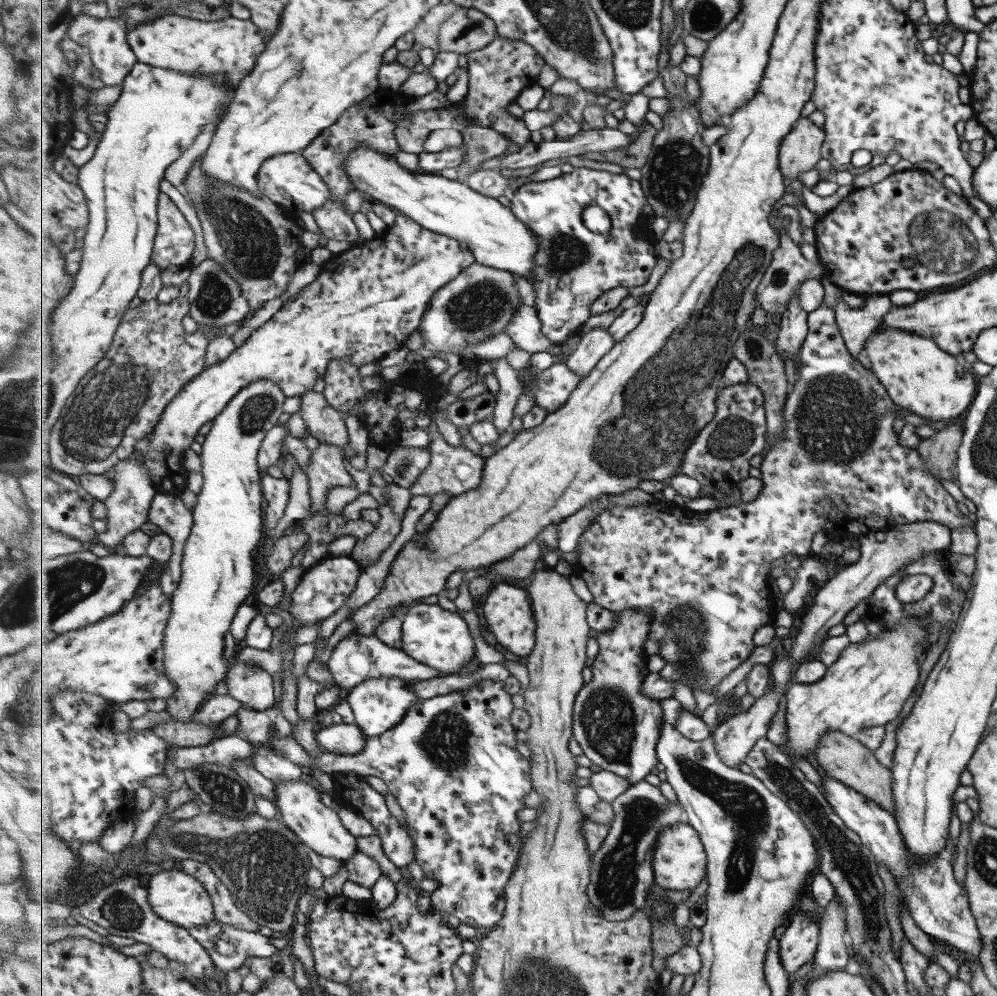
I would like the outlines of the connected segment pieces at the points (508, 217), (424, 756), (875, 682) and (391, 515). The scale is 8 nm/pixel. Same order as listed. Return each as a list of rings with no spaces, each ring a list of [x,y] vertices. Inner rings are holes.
[[[360,145],[360,148],[352,153],[347,162],[344,163],[347,165],[345,172],[349,173],[349,177],[355,183],[357,190],[364,192],[374,202],[385,203],[392,209],[407,214],[424,228],[468,244],[471,251],[475,253],[477,263],[508,270],[523,276],[527,281],[531,281],[531,274],[535,268],[535,256],[539,252],[539,237],[526,222],[514,214],[513,209],[501,204],[495,197],[473,190],[470,184],[463,180],[449,180],[449,178],[444,178],[441,175],[416,173],[415,170],[404,169],[399,166],[399,162],[395,160],[394,156],[384,156],[378,150],[370,150],[366,146],[368,145]]]
[[[491,678],[479,681],[475,686],[465,690],[463,692],[453,692],[445,696],[437,696],[429,700],[421,700],[417,705],[413,705],[405,719],[399,722],[398,726],[391,728],[390,731],[385,734],[372,737],[367,742],[367,746],[363,752],[356,755],[344,755],[335,754],[331,751],[323,754],[321,758],[313,758],[309,752],[299,744],[294,736],[273,736],[271,743],[283,753],[287,755],[293,763],[301,765],[301,768],[306,772],[312,772],[315,769],[321,769],[325,773],[339,773],[339,772],[355,772],[358,776],[364,775],[375,781],[383,781],[388,790],[396,797],[398,803],[402,807],[404,814],[406,815],[406,826],[408,827],[408,834],[413,838],[415,843],[415,857],[417,857],[417,863],[423,869],[423,872],[427,878],[436,880],[439,882],[438,888],[431,893],[431,901],[433,904],[433,911],[447,912],[453,916],[456,916],[460,922],[468,924],[472,927],[487,927],[493,928],[497,926],[504,916],[504,911],[507,906],[507,893],[505,888],[519,864],[519,858],[521,858],[521,852],[525,848],[527,843],[527,836],[523,836],[520,830],[523,828],[523,821],[519,819],[519,812],[523,808],[527,808],[525,804],[525,796],[529,792],[533,792],[533,777],[531,777],[531,759],[525,758],[519,748],[517,748],[517,730],[511,718],[515,710],[513,706],[513,698],[511,694],[505,692],[505,682],[495,681]]]
[[[902,619],[895,629],[883,629],[879,639],[861,632],[827,668],[821,680],[813,685],[793,682],[786,693],[789,743],[785,753],[789,757],[797,754],[797,758],[814,765],[813,754],[823,734],[837,730],[852,737],[863,728],[883,726],[893,720],[918,683],[919,660],[927,651],[923,644],[924,620]]]
[[[386,475],[383,477],[387,480],[385,489],[391,500],[387,506],[379,507],[382,517],[375,525],[375,530],[371,535],[357,540],[352,552],[353,559],[358,561],[363,568],[377,564],[383,552],[395,542],[402,531],[401,522],[403,522],[403,516],[409,508],[413,495],[410,488],[403,488],[395,484]]]

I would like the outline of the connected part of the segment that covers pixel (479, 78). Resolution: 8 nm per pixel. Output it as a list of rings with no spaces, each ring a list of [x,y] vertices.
[[[499,36],[485,48],[466,54],[466,60],[469,66],[469,91],[465,102],[459,106],[451,104],[447,109],[420,111],[403,118],[396,132],[403,152],[419,155],[423,153],[423,144],[433,130],[453,128],[465,132],[465,127],[470,122],[501,131],[510,142],[518,144],[519,149],[532,141],[532,131],[527,128],[524,120],[511,116],[507,112],[507,107],[511,103],[516,103],[524,89],[536,84],[545,66],[545,57],[533,45],[523,40]]]

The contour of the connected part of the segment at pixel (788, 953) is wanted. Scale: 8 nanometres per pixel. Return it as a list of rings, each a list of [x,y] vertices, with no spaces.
[[[801,913],[792,917],[779,942],[783,969],[795,975],[805,962],[814,958],[817,942],[818,925],[815,919]]]

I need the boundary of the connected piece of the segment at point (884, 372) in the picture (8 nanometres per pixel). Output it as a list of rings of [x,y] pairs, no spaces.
[[[882,325],[881,330],[874,329],[867,336],[862,352],[867,353],[872,374],[893,404],[927,419],[936,428],[963,414],[975,396],[976,376],[959,358],[942,352],[929,338]]]

